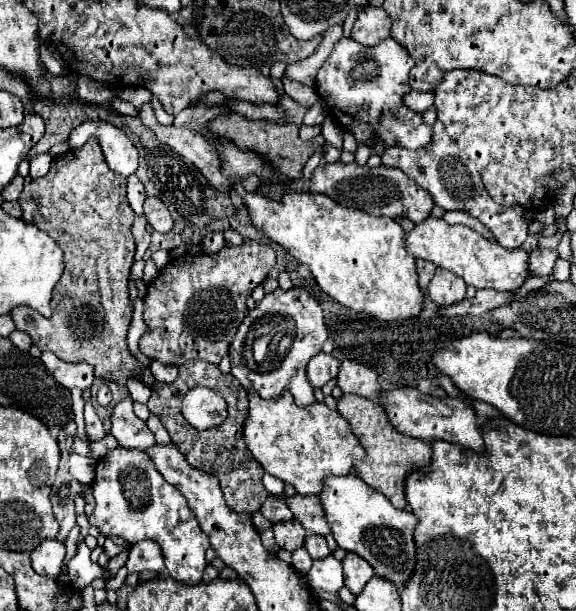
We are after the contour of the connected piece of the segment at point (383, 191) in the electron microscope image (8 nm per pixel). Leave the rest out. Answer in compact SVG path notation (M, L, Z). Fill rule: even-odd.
M322 162L312 174L310 192L328 194L332 200L336 200L342 206L360 208L374 216L390 216L390 218L404 216L404 218L410 218L414 224L424 222L430 216L430 210L434 206L432 196L426 190L422 190L414 180L410 180L402 170L386 168L386 166L368 168L356 162L352 164Z

